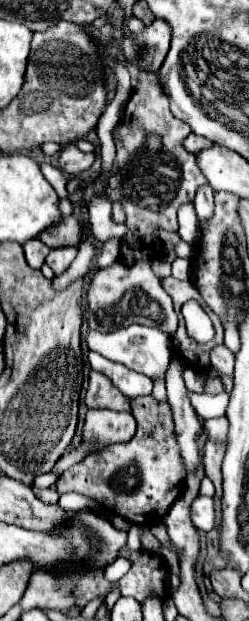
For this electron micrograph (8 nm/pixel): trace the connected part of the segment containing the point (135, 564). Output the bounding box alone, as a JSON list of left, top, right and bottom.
[118,551,168,601]

